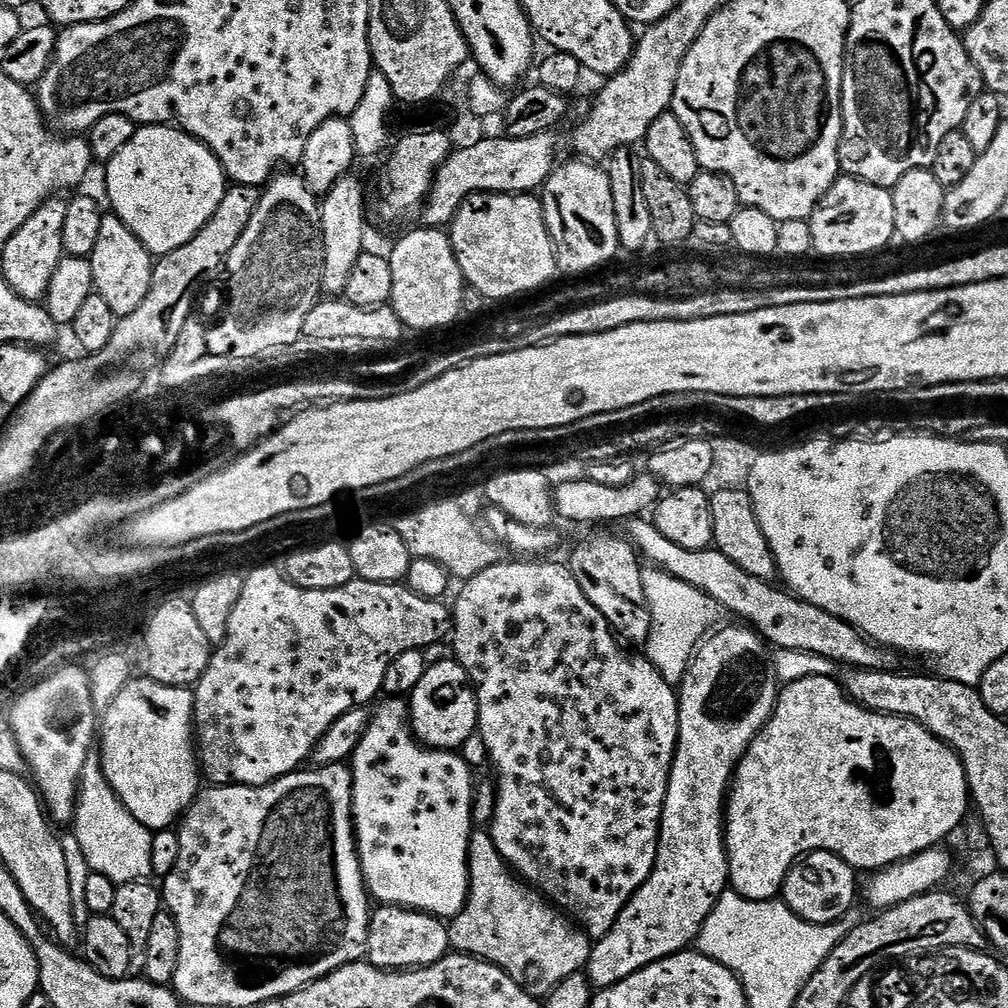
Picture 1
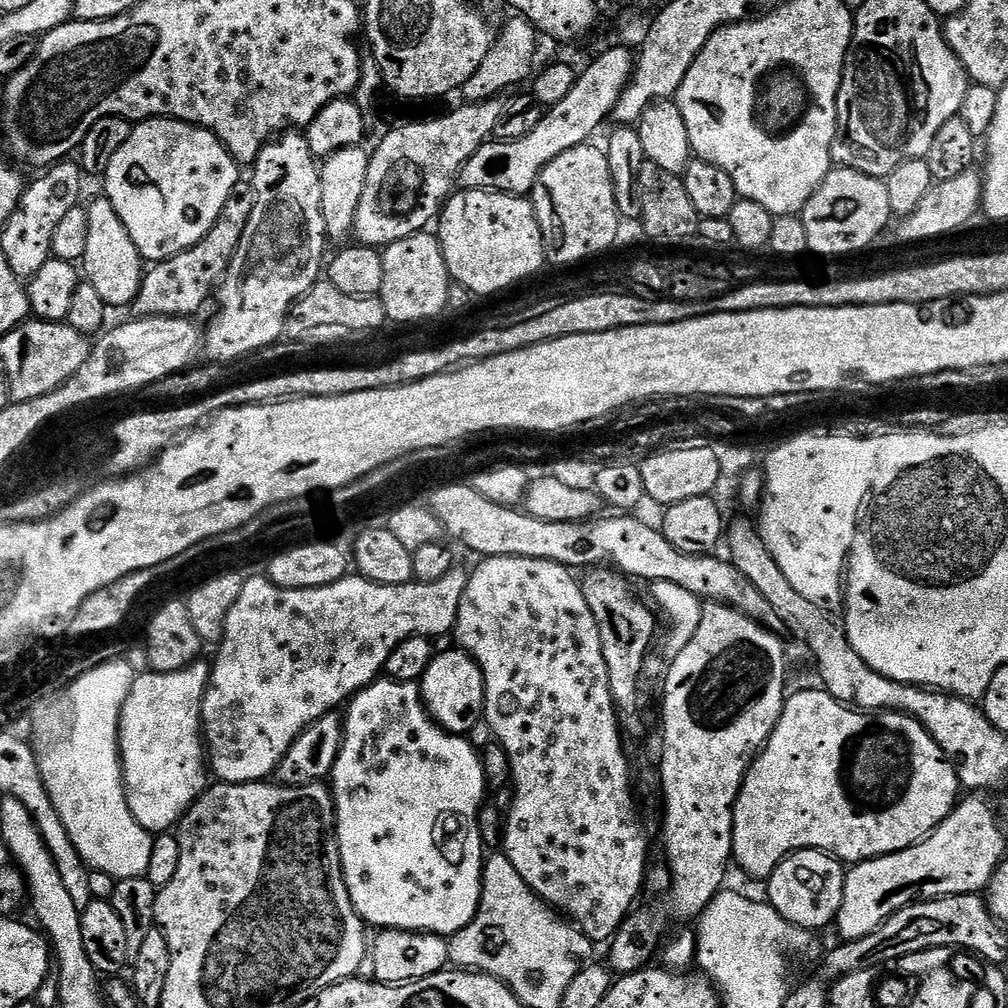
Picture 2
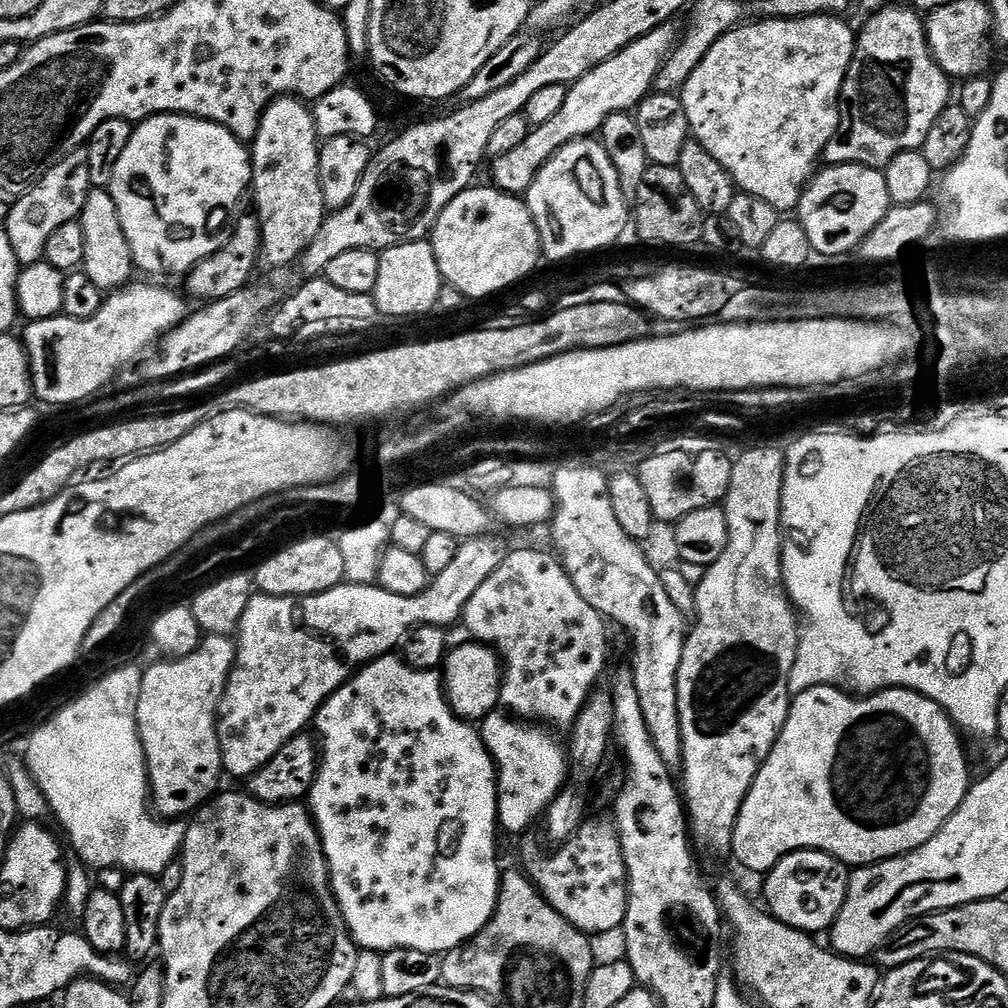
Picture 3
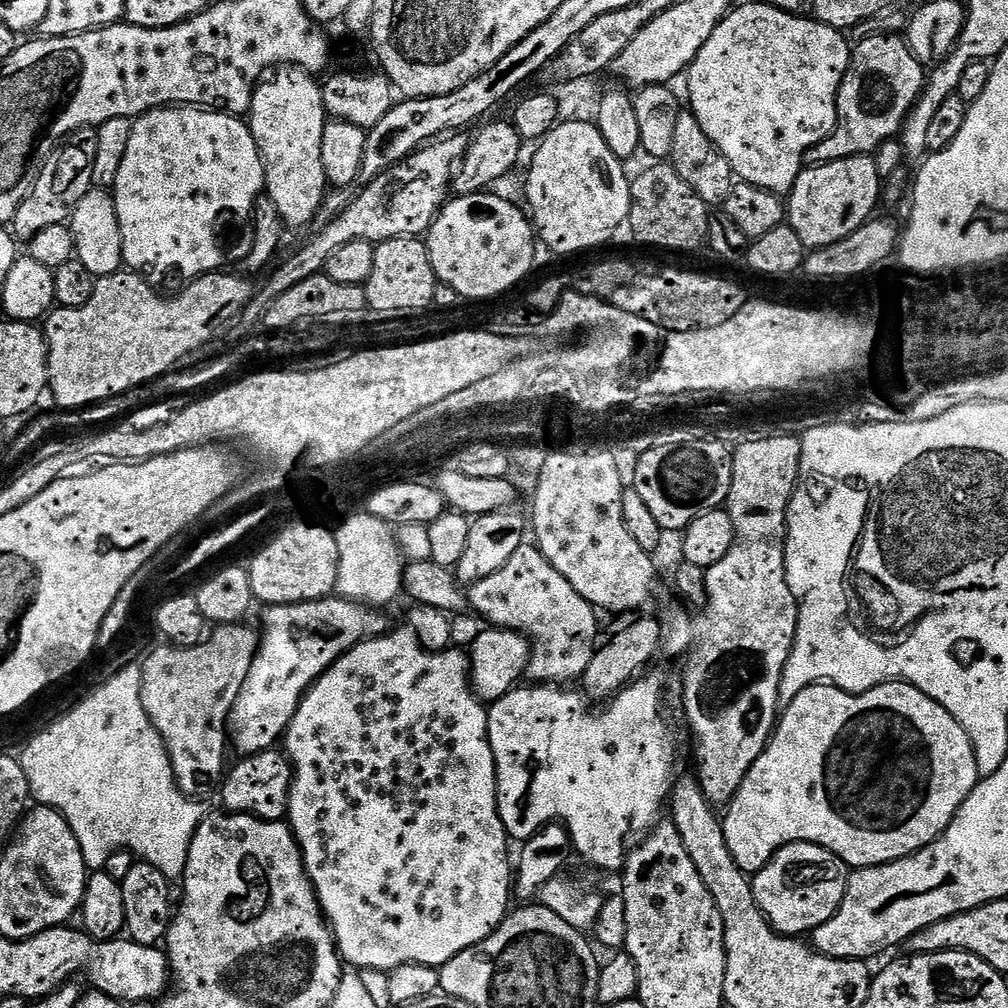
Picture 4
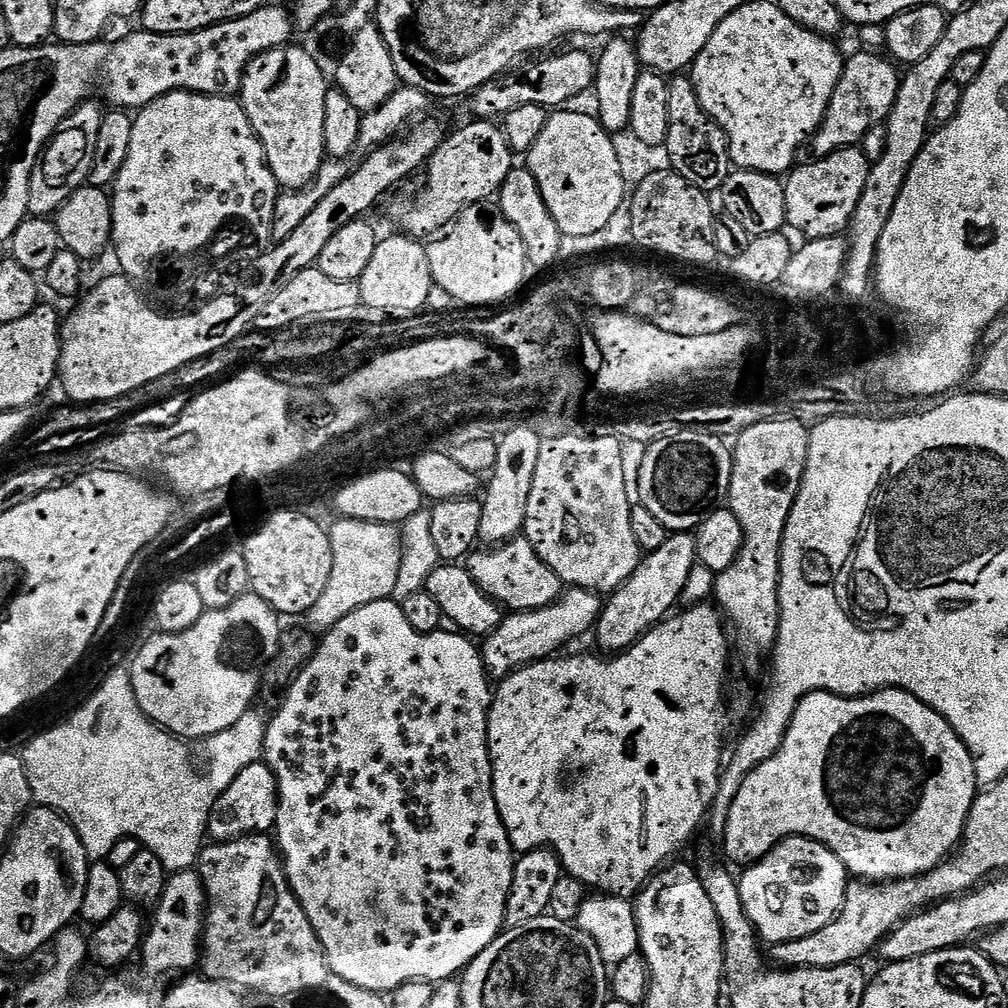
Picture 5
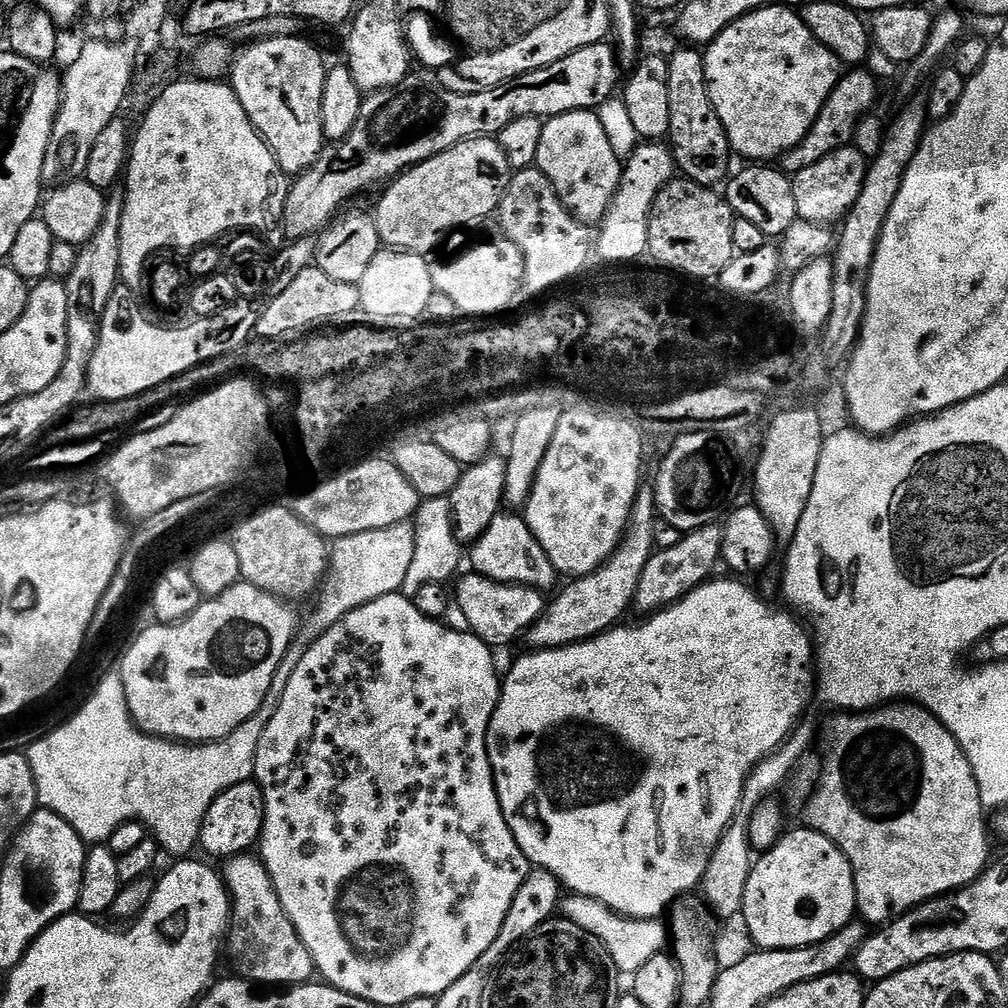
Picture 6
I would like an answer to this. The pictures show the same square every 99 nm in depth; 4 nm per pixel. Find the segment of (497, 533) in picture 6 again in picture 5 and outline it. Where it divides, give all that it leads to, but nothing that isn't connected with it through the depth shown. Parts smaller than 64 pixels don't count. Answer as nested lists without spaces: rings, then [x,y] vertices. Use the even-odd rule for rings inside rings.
[[[523,538],[507,540],[504,544],[488,546],[483,550],[485,552],[473,551],[467,557],[466,567],[474,582],[478,582],[480,589],[497,604],[512,612],[529,612],[535,608],[544,608],[560,599],[562,581],[558,578],[558,574],[554,574],[554,570],[550,570],[550,566],[546,566],[546,562],[542,562],[542,558],[538,558],[538,550],[534,550],[534,546],[530,546],[528,540]]]

